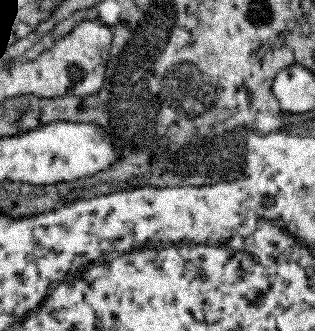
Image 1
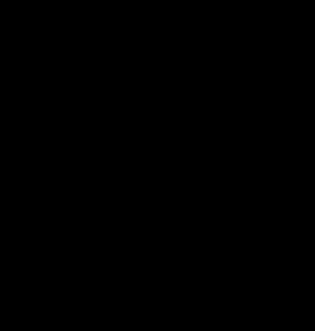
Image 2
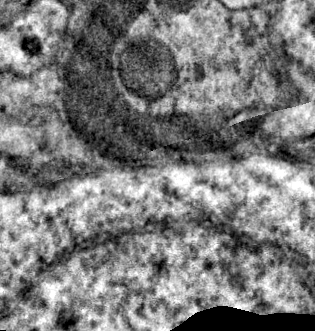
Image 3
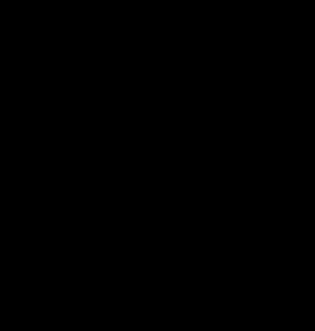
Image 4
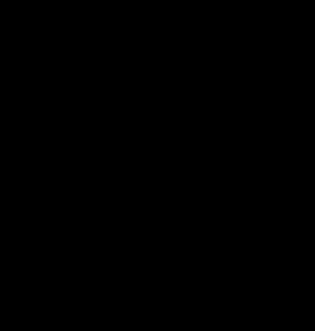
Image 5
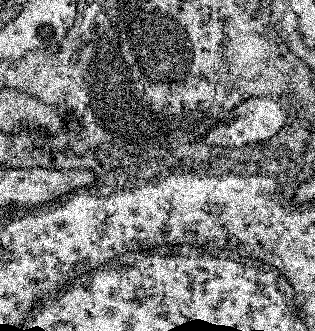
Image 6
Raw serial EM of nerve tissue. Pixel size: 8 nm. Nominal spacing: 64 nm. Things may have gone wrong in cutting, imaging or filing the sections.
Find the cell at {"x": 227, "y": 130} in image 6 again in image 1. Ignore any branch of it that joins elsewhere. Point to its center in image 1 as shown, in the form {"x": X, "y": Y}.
{"x": 297, "y": 89}

